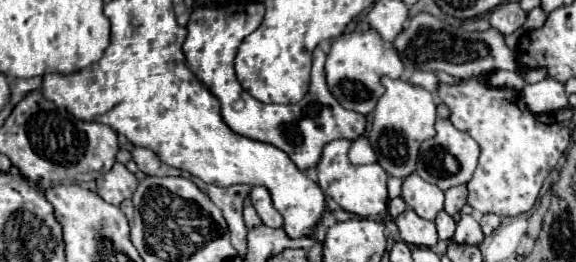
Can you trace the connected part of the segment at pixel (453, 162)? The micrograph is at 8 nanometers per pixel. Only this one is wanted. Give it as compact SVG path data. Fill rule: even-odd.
M447 119L437 121L435 131L437 131L435 137L427 139L419 149L415 173L421 179L437 185L441 191L447 191L449 187L463 185L463 183L467 183L471 179L471 175L473 175L473 171L477 167L477 159L479 159L479 145L467 133L455 129L453 123L447 121Z

